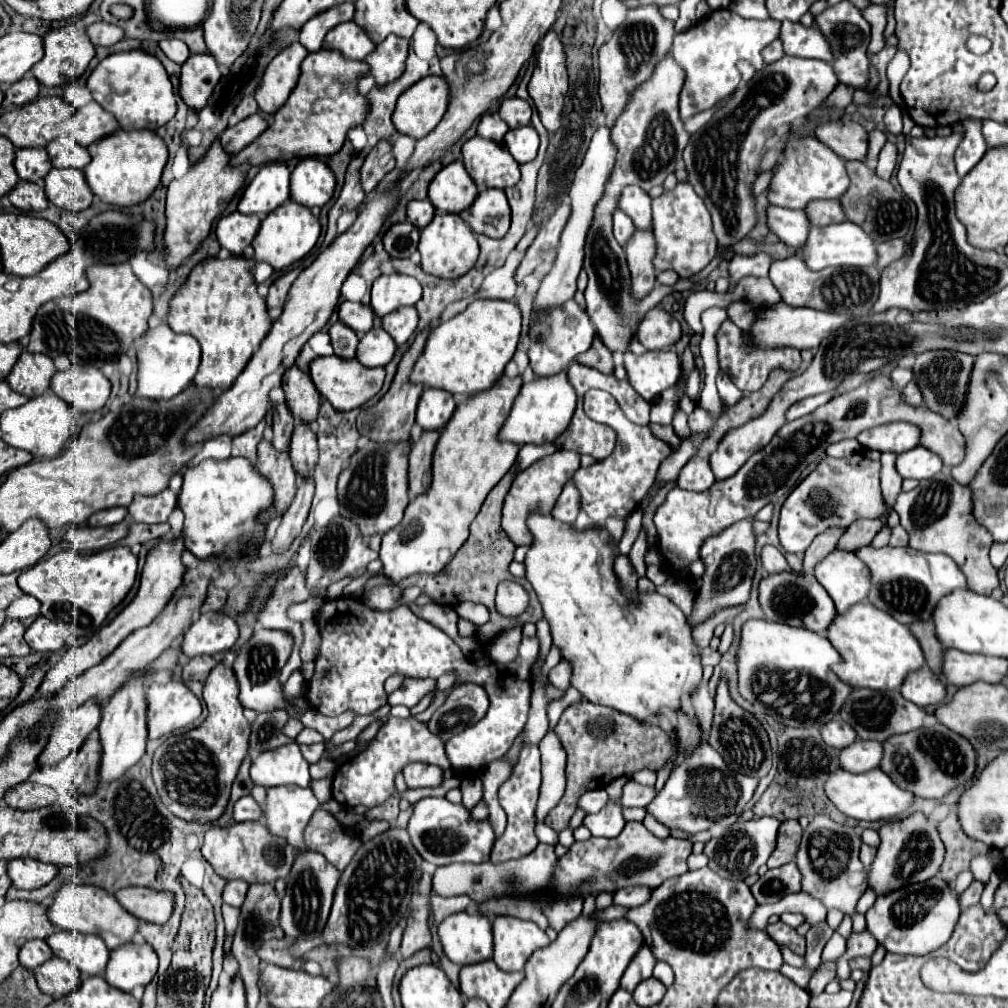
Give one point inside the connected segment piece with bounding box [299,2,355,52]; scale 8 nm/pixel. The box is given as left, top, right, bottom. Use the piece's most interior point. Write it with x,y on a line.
312,34

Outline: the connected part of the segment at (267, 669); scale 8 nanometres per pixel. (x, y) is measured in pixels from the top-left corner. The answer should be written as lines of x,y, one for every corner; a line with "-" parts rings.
267,628
255,630
255,634
247,642
247,646
243,646
243,650
239,652
235,666
233,666
233,672
239,682
239,690
241,690
239,702
243,704
243,708
251,708
255,712
281,710
281,706
289,708
289,702
283,698
283,692
281,692
279,672
285,666
289,654
291,654
291,648
293,648
291,634
287,634
283,630
267,630

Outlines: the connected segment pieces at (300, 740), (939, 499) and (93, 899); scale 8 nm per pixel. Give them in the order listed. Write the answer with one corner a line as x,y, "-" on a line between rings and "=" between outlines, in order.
303,728
303,732
295,738
297,744
315,744
315,742
325,742
325,738
317,732
317,730
311,730
311,728
=
941,470
933,478
921,480
911,492
901,492
893,510
901,516
901,526
909,532
909,546
921,552
941,552
951,556
965,574
969,590
991,596
991,592
999,586
997,568
989,562
993,536
985,530
985,526
975,522
969,488
955,482
949,470
=
75,882
61,886
53,894
53,902
47,900
47,918
51,918
53,926
57,928
101,936
109,946
109,950
115,950
117,946
131,942
133,934
139,930
139,920
133,914
129,914
121,904
117,904
117,900
111,894
107,894
97,886

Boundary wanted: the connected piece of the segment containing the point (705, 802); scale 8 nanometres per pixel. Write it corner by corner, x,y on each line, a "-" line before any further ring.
699,686
697,692
691,698
699,726
701,726
701,748
697,748
693,754
689,754
681,764
677,764
663,790
655,796
655,800
647,806
647,812
661,824
665,824
671,830
681,830
685,834
695,834
701,830
709,830
715,822
719,822
725,816
737,818
745,804
751,800
757,782
751,776
735,774
727,768
723,758
707,744
707,736
711,730
711,720
713,720
713,700
707,692
705,686

